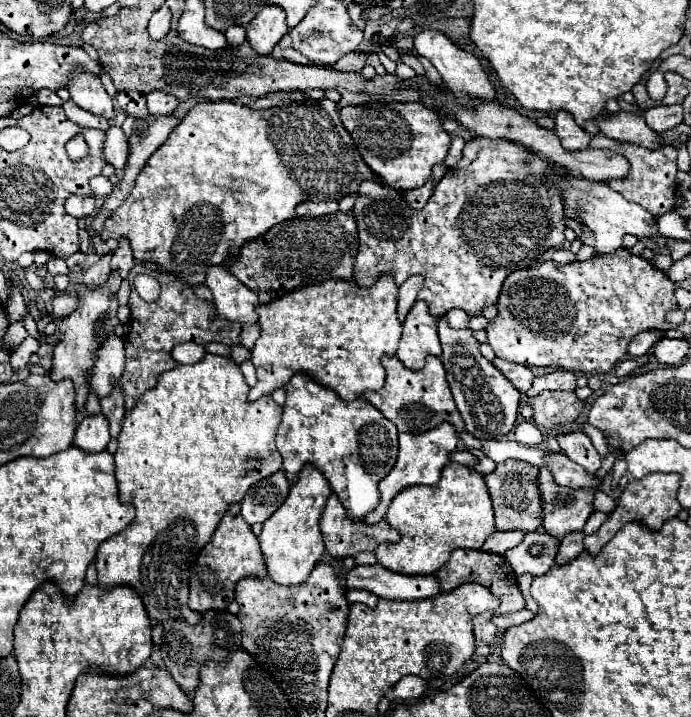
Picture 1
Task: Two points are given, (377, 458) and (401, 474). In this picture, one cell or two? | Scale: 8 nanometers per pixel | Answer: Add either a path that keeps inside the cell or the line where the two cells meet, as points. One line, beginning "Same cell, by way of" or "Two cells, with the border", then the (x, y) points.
Two cells, with the border (365, 519), (365, 516), (372, 512), (374, 507), (379, 505), (379, 482), (391, 472), (397, 461), (398, 433)

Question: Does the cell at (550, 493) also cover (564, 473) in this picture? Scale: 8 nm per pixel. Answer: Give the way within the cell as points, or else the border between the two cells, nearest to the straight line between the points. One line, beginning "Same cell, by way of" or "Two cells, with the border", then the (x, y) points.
Two cells, with the border (545, 465), (549, 472), (551, 472), (552, 479), (559, 486), (573, 489), (595, 489), (602, 484), (602, 479)

